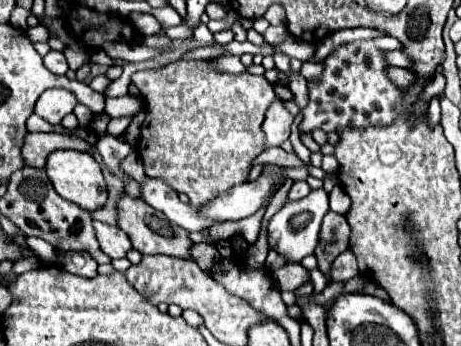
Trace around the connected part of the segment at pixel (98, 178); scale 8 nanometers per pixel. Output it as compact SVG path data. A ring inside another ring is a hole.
M54 150L46 158L46 174L54 186L54 190L70 200L82 206L84 210L96 210L106 202L106 182L100 170L100 164L88 154L80 150Z

